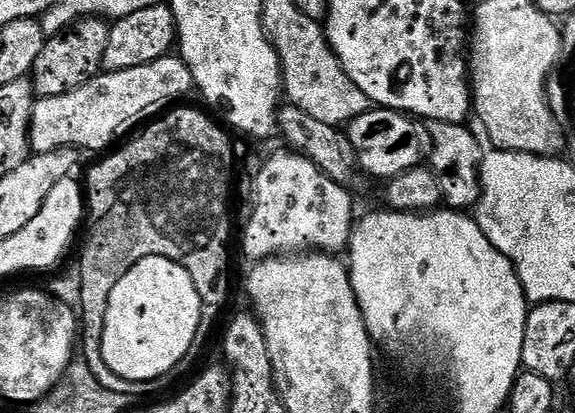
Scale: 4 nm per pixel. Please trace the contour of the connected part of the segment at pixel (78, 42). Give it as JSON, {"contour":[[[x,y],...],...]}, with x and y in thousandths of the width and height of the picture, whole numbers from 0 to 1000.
{"contour":[[[179,39],[141,41],[139,48],[110,63],[82,92],[73,114],[73,133],[59,153],[52,194],[64,237],[115,230],[153,196],[174,184],[181,167],[181,126],[188,102],[191,61]]]}

